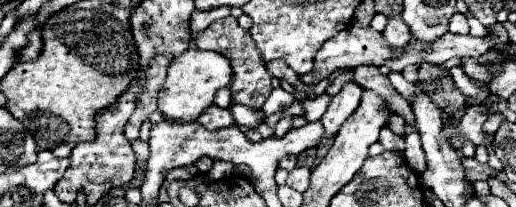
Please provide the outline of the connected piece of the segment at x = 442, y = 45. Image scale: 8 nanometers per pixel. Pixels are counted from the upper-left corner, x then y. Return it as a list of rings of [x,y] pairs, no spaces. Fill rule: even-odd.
[[[446,32],[440,40],[436,40],[436,44],[427,47],[427,62],[432,64],[444,64],[450,58],[462,58],[462,56],[480,56],[484,52],[496,50],[494,42],[484,36],[484,38],[474,38],[470,34],[466,36],[456,36]]]

